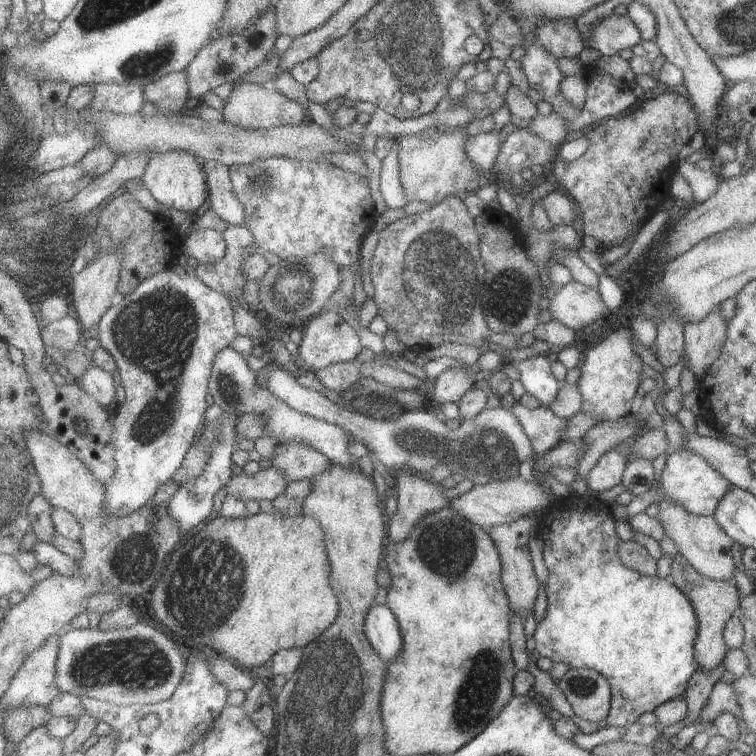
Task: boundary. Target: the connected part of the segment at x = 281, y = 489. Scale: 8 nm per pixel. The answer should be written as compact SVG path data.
M270 465L254 476L236 472L231 483L225 486L227 493L234 493L246 501L275 500L278 496L285 495L287 488L292 484L281 469Z

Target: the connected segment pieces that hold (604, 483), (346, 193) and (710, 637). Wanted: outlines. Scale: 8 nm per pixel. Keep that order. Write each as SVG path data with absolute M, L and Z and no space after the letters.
M612 448L605 452L588 472L589 478L586 483L588 490L596 493L619 485L626 464L623 454L614 452Z
M284 157L258 159L254 164L231 166L230 177L247 210L246 228L254 234L263 251L274 253L280 260L324 253L342 267L344 282L333 296L337 312L357 330L363 347L385 358L388 351L384 338L363 328L359 310L353 311L350 304L357 282L353 276L357 254L379 218L369 180L331 164L325 157L311 163Z
M680 553L671 562L668 580L692 603L697 620L697 637L694 643L694 660L698 669L713 671L725 657L726 645L722 636L724 623L732 618L740 606L739 592L734 580L715 581L696 572Z

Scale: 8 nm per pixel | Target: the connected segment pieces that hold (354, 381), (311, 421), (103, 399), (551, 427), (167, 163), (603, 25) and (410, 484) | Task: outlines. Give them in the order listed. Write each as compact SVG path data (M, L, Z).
M344 361L331 364L315 372L320 383L337 391L349 390L363 382L360 376L360 364L356 361Z
M232 347L225 348L215 358L214 372L210 377L209 389L215 404L222 409L224 415L235 413L242 416L248 413L263 413L264 418L268 418L265 437L270 436L276 444L290 441L306 443L323 452L333 465L351 469L358 464L358 459L349 450L349 443L352 438L347 437L340 425L302 414L271 393L269 388L259 387L256 373L249 368L249 364L245 359L243 354L240 354Z
M93 364L78 381L86 393L90 393L103 407L114 413L118 411L115 409L115 380L109 372Z
M517 401L511 405L510 412L518 418L526 436L530 438L532 449L531 456L519 464L518 474L524 480L533 482L535 480L532 477L534 460L565 440L566 420L553 414L549 407L539 406L535 409L527 409Z
M182 149L167 153L155 152L142 181L158 203L171 209L184 211L190 217L197 215L199 208L210 199L210 186L204 166L199 164L194 154L189 154Z
M611 14L594 28L589 36L589 46L599 54L616 55L621 49L631 49L642 41L639 30L626 16Z
M401 471L396 478L398 508L389 518L389 541L405 541L409 533L427 514L442 510L452 504L452 500L431 479L419 473Z

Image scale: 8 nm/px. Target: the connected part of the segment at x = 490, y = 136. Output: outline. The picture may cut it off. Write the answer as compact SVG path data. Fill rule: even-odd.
M494 129L469 137L466 145L468 159L480 169L492 171L501 139L501 130Z

